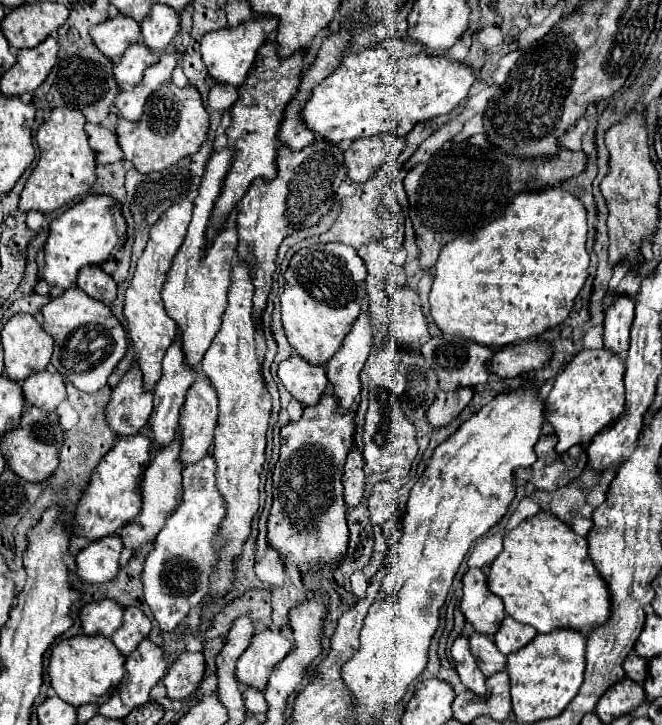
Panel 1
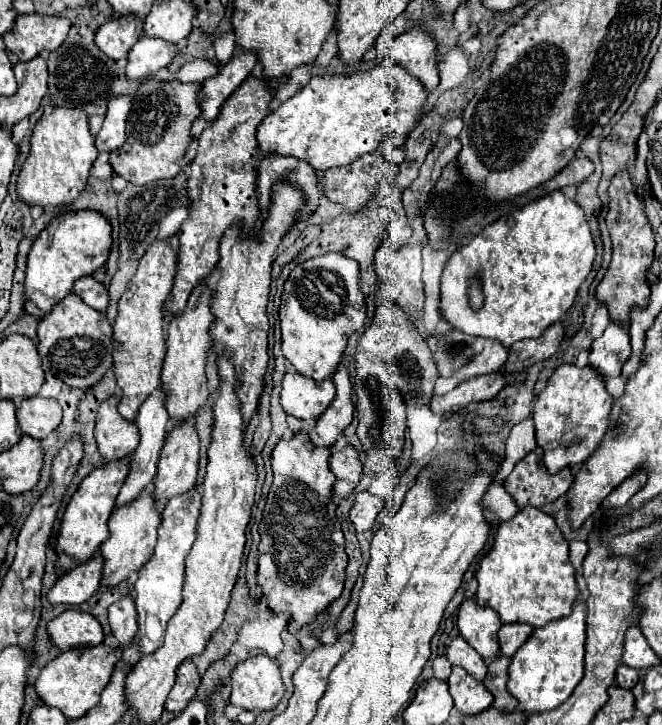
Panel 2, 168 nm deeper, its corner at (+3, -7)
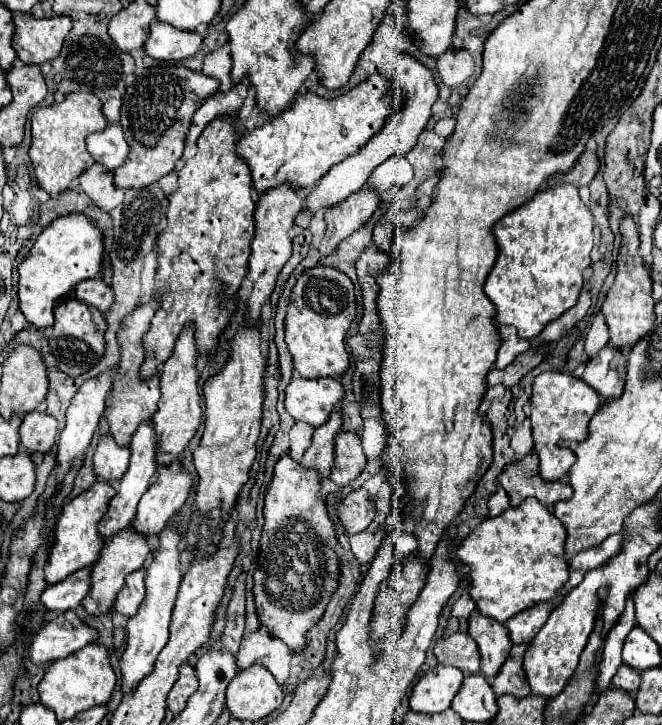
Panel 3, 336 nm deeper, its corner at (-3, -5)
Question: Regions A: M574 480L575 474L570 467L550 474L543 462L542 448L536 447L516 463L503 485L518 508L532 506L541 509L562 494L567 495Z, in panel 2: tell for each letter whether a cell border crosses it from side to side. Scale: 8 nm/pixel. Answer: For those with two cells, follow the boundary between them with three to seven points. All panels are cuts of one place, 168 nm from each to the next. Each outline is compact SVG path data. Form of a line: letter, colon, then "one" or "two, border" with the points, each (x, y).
A: one

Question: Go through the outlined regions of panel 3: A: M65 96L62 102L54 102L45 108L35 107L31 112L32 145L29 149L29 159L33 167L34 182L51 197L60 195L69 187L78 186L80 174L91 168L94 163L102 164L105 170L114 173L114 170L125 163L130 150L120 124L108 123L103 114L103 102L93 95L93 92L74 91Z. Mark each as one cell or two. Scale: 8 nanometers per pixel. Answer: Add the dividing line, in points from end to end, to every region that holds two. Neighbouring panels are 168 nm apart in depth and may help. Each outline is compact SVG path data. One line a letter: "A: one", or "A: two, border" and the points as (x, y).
A: two, border (109, 125), (99, 131), (90, 133), (86, 137), (86, 149), (95, 162)

